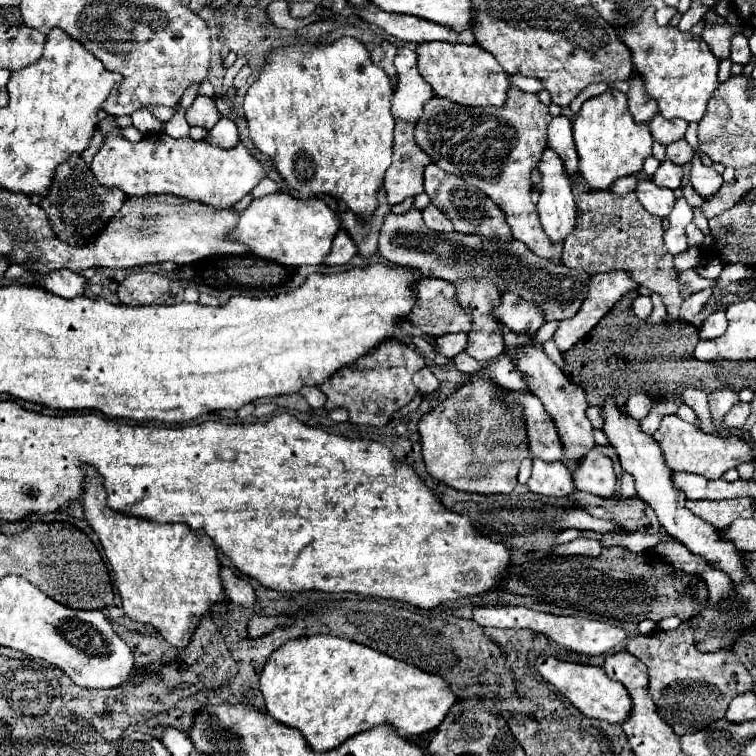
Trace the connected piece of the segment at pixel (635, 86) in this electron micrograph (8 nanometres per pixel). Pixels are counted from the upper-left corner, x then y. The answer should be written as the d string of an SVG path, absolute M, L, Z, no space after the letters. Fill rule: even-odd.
M633 72L629 82L629 112L635 118L635 122L649 122L657 114L655 98L647 98L647 92L643 90L643 80Z

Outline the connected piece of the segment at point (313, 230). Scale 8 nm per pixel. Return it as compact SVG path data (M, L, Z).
M275 192L263 198L255 198L241 212L241 218L231 232L231 238L247 244L255 256L261 256L265 260L283 266L303 266L321 264L323 258L329 254L337 232L339 218L321 198L299 200L285 192Z

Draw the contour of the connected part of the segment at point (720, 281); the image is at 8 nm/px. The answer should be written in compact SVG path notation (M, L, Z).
M727 264L727 266L723 268L723 272L721 272L721 276L715 280L713 292L725 290L731 282L741 280L741 278L747 278L747 276L751 276L751 268L747 268L747 266L743 266L743 264Z

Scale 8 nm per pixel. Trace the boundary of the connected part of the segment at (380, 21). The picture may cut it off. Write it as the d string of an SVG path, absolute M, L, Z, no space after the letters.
M369 2L365 8L355 12L371 22L381 26L387 34L403 40L403 42L435 42L435 40L447 40L447 42L463 42L463 44L475 44L475 36L471 34L471 28L465 28L463 32L447 30L445 26L439 26L437 22L409 16L409 14L395 14L395 12L383 12L373 2Z

